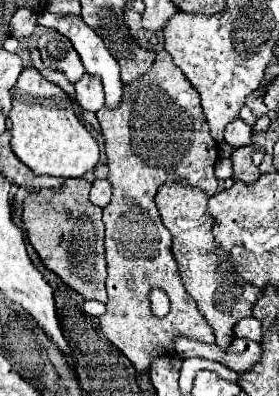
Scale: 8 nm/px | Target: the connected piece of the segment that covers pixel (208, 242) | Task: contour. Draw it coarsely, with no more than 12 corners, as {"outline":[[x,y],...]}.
{"outline":[[162,185],[156,205],[172,235],[182,285],[216,345],[262,293],[216,247],[208,197]]}

